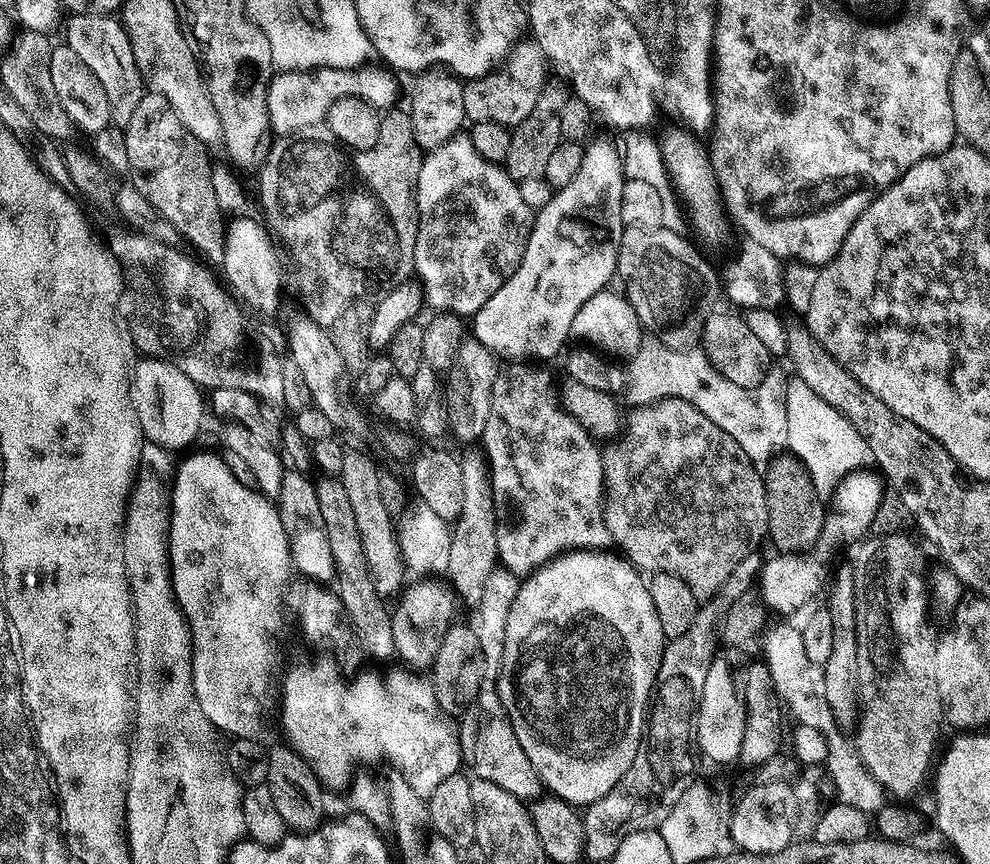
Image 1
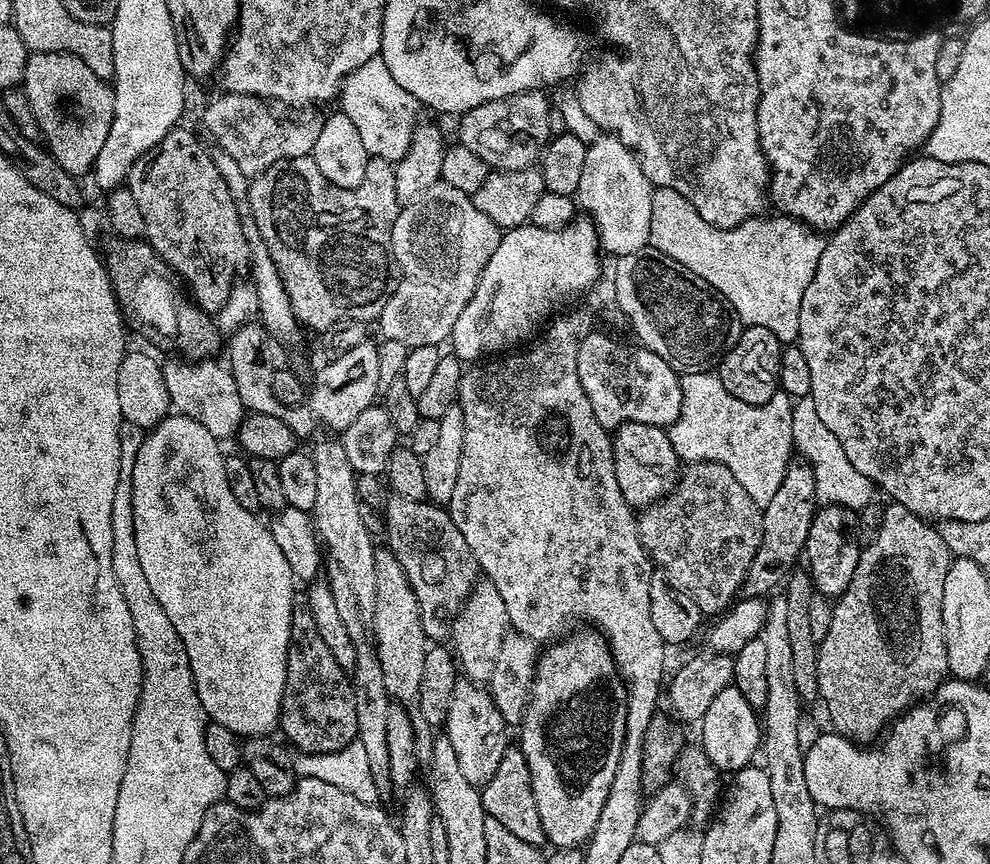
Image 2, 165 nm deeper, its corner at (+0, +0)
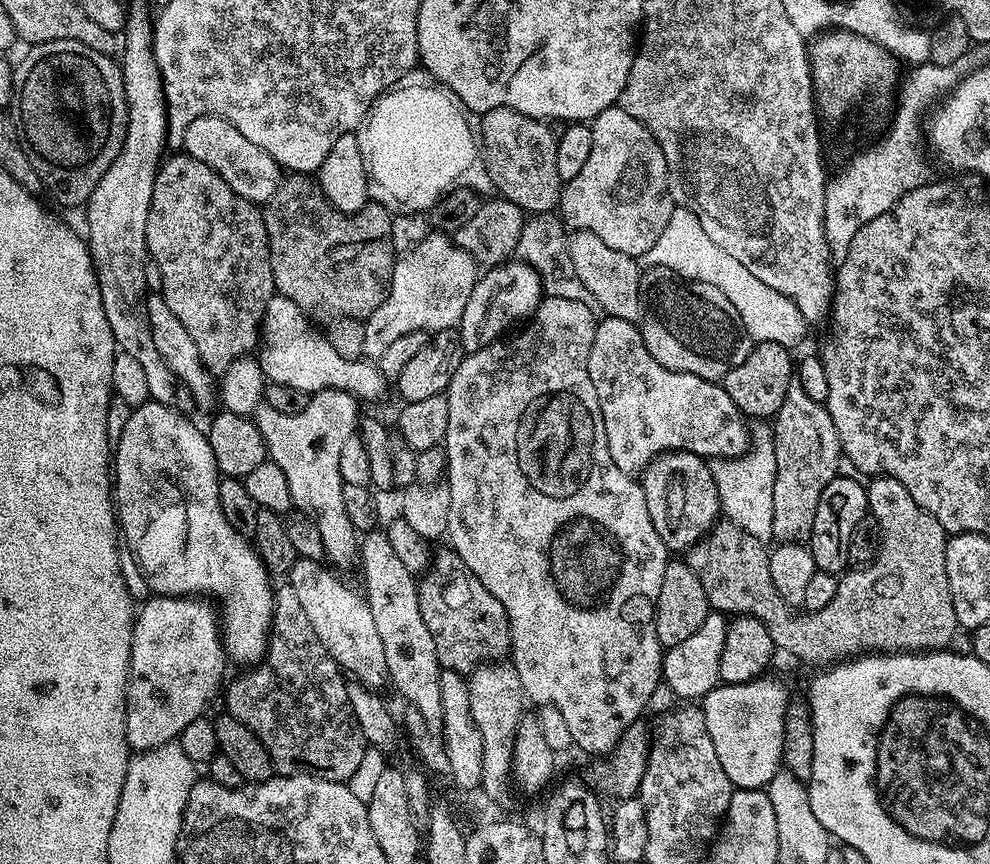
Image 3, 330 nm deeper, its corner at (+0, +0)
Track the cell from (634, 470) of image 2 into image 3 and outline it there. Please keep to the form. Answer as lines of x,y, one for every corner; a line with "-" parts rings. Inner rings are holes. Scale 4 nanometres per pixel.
665,452
644,469
642,487
646,510
650,510
650,522
654,522
654,530
658,530
658,538
662,538
669,553
687,553
721,519
718,486
714,486
709,461
703,456
695,456
692,452

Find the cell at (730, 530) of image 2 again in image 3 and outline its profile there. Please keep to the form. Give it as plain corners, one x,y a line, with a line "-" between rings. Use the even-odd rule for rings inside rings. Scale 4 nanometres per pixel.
874,476
867,481
866,487
868,489
868,512
876,517
881,531
880,549
876,551
876,556
868,564
853,567
851,570
845,571
843,575
839,577
838,591
834,593
834,598
828,605
822,606
822,610
805,612
803,610
794,610
793,605
787,604
782,598
782,594
778,594
778,590
774,590
774,578
770,578
770,562
768,561
769,549
766,547
765,541
750,538
737,524
731,522
717,523
716,527
713,528
703,540
697,542
694,547
688,549
686,553
686,562
690,566
690,570
694,570
694,574
698,574
698,582
702,582
702,590
706,590
709,609
723,612
729,617
753,616
754,618
758,618
758,622
762,622
762,626
766,626
766,630
770,630
770,638
772,639
773,645
775,645
779,651
781,648
782,651
789,652
792,656
797,656
804,664
831,666
837,662
843,662
861,654
927,652
929,650
947,649
949,645
951,645
948,643
955,638
956,632
958,633
958,625
956,623
956,615
954,614
954,602
950,598
950,586
946,578
946,546
948,545
948,536
945,533
944,527
942,527
929,512
922,510
922,506
918,506
918,502
914,502
914,498
910,498
910,490
906,490
906,486
902,486
902,482
898,482
898,478

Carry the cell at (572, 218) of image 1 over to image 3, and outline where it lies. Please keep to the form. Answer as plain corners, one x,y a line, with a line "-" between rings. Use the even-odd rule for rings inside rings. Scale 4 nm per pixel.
505,262
487,269
477,279
470,294
470,302
466,302
466,310
462,310
462,318
458,325
465,353
477,352
482,350
482,346
490,346
490,342
499,340
513,326
531,317
541,299
540,275
528,264

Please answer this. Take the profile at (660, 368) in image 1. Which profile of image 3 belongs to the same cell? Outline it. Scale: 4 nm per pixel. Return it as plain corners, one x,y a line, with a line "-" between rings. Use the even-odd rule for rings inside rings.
756,422
750,428
750,447
743,456
733,460
713,459
710,464
714,486
718,486
718,498
723,515
737,524
750,538
765,542
772,540
774,530
774,442
767,423

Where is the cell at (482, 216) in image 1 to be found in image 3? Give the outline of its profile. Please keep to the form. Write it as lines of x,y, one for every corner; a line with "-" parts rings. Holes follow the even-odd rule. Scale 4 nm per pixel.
429,231
428,236
422,238
422,242
415,244
395,261
392,281
382,306
378,306
364,320
364,356
379,358
382,350
402,338
402,334
431,334
456,328
462,318
462,310
466,310
466,302
470,302
470,294
477,279
476,259
458,247
451,235

